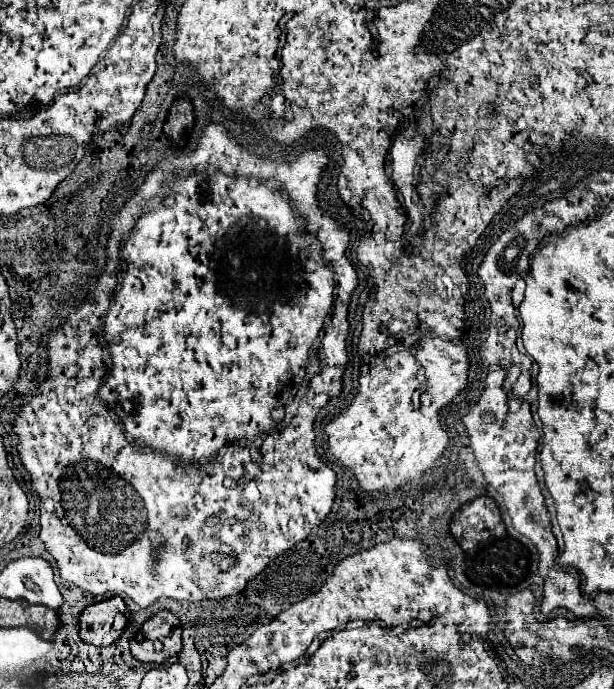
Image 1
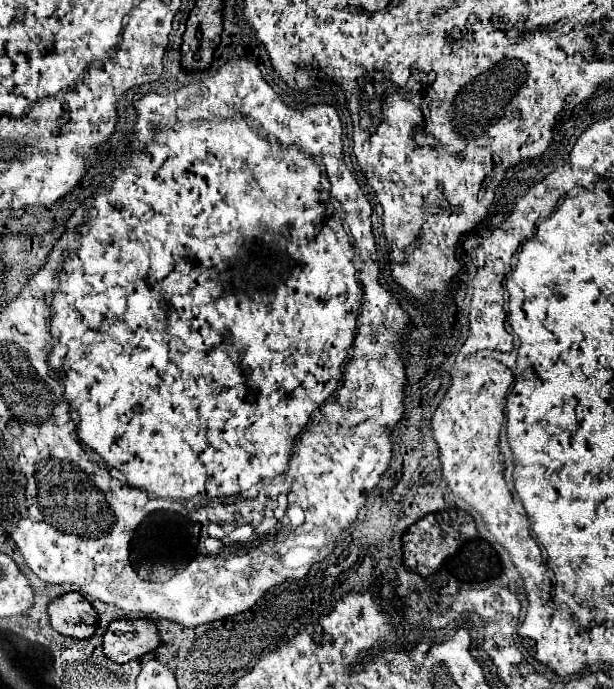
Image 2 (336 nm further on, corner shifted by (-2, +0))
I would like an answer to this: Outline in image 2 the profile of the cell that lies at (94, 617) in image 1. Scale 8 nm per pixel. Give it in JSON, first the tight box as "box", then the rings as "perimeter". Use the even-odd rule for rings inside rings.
{"box":[47,592,97,638],"perimeter":[[[67,592],[53,600],[47,608],[51,626],[65,636],[71,638],[89,638],[95,632],[97,626],[97,612],[93,606],[79,594],[79,592]]]}

